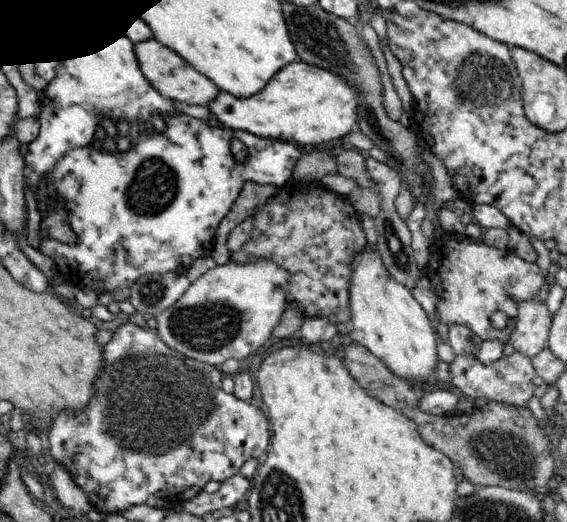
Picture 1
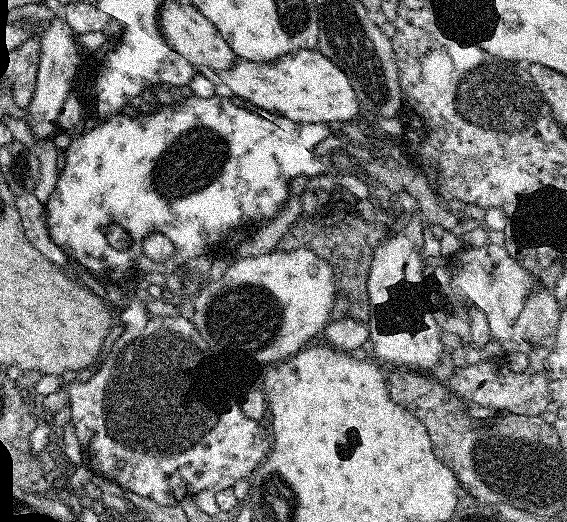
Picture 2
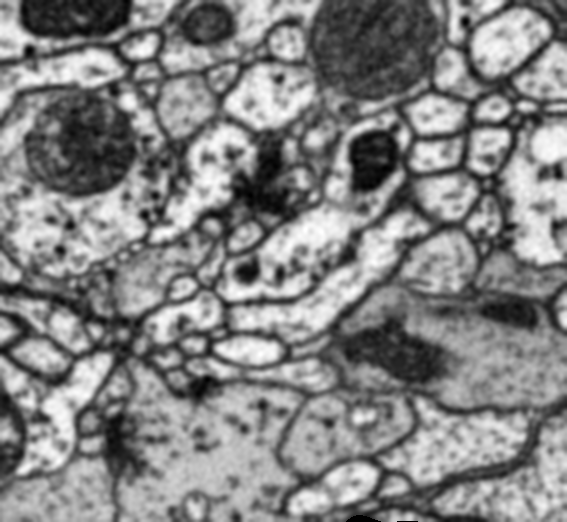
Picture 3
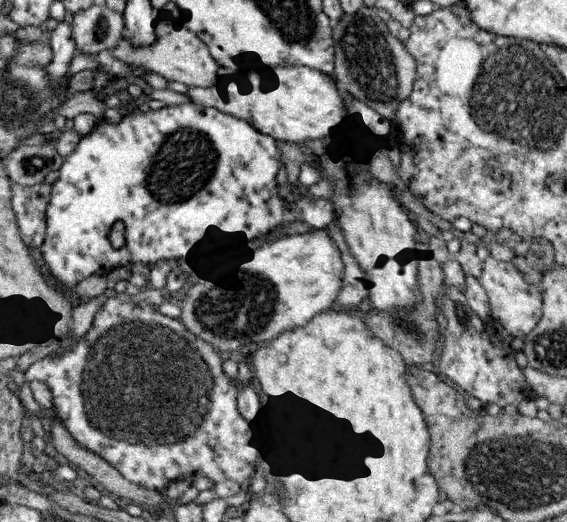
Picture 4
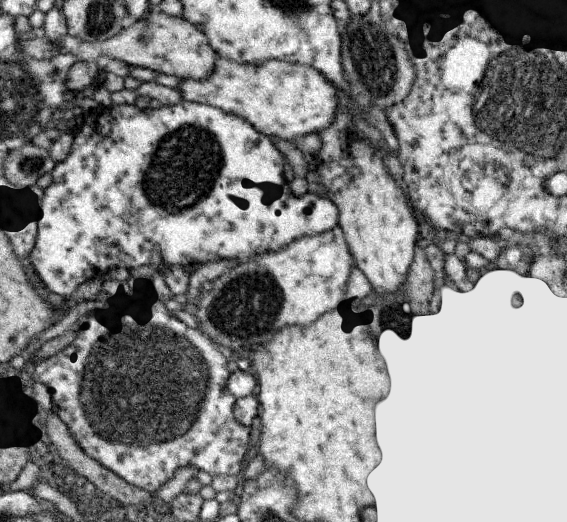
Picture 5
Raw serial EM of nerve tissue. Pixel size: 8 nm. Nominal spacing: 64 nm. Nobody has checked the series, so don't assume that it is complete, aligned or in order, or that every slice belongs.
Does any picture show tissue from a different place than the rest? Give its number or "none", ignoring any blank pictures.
3

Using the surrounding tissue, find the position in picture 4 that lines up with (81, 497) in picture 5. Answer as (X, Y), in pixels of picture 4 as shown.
(78, 490)

